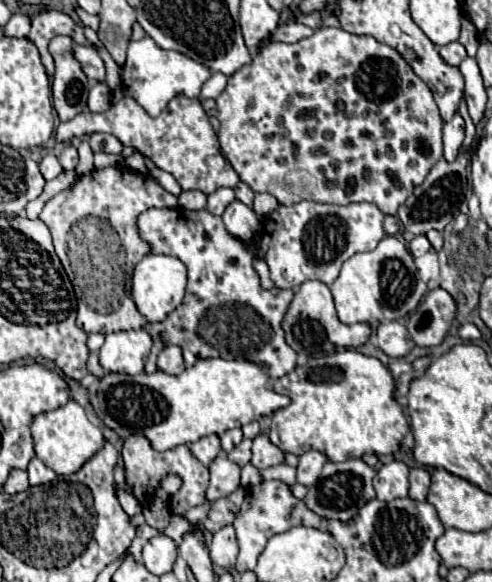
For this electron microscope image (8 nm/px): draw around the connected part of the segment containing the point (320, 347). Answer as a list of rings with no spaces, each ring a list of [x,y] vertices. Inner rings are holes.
[[[305,281],[295,291],[289,311],[285,313],[285,319],[281,325],[283,325],[285,341],[289,343],[289,347],[293,347],[297,353],[307,349],[311,355],[327,355],[327,353],[341,351],[341,349],[359,347],[371,335],[371,327],[367,323],[345,325],[339,321],[335,305],[333,305],[333,295],[331,295],[329,287],[321,281]]]

